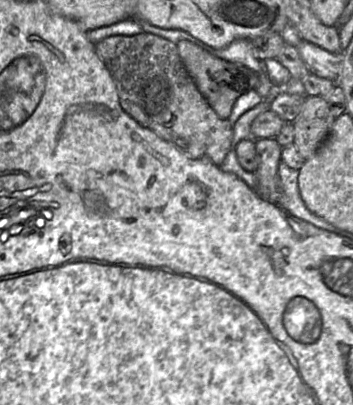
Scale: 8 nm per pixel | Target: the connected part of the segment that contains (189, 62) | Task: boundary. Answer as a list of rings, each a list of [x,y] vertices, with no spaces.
[[[180,40],[176,46],[188,74],[220,119],[227,120],[236,100],[250,90],[256,89],[259,76],[247,67],[220,59],[187,40]]]

